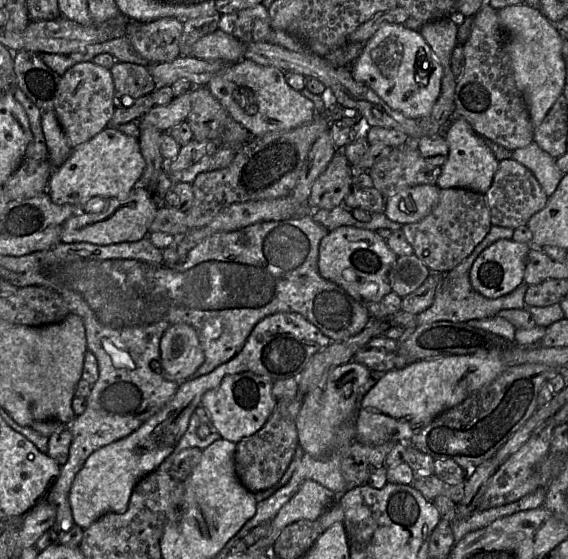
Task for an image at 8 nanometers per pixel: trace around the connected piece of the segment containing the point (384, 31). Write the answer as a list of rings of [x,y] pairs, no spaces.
[[[383,24],[364,44],[350,69],[357,82],[368,86],[392,109],[407,118],[428,117],[441,94],[442,65],[424,37],[403,24]]]

